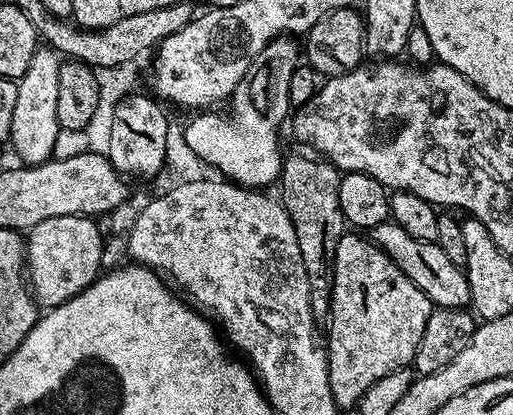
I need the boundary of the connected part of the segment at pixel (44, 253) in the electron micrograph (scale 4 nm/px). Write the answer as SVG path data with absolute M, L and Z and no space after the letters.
M78 215L77 217L49 217L49 221L41 221L36 227L30 228L25 235L25 274L29 280L29 286L31 288L31 293L35 297L36 304L40 308L50 309L61 305L67 299L72 299L81 294L83 290L94 280L98 279L101 274L102 261L101 253L105 248L105 242L103 242L103 235L99 232L99 227L94 218L88 217L86 215Z

